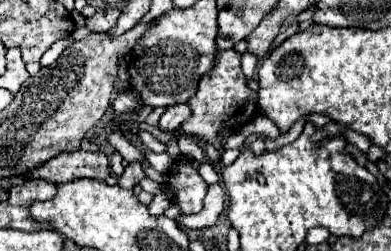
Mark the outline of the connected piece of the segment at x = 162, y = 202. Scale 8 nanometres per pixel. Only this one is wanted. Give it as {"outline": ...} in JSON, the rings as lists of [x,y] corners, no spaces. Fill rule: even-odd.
{"outline":[[[158,193],[154,196],[152,202],[148,206],[148,209],[150,214],[161,216],[170,205],[171,203],[168,197],[164,193]]]}

